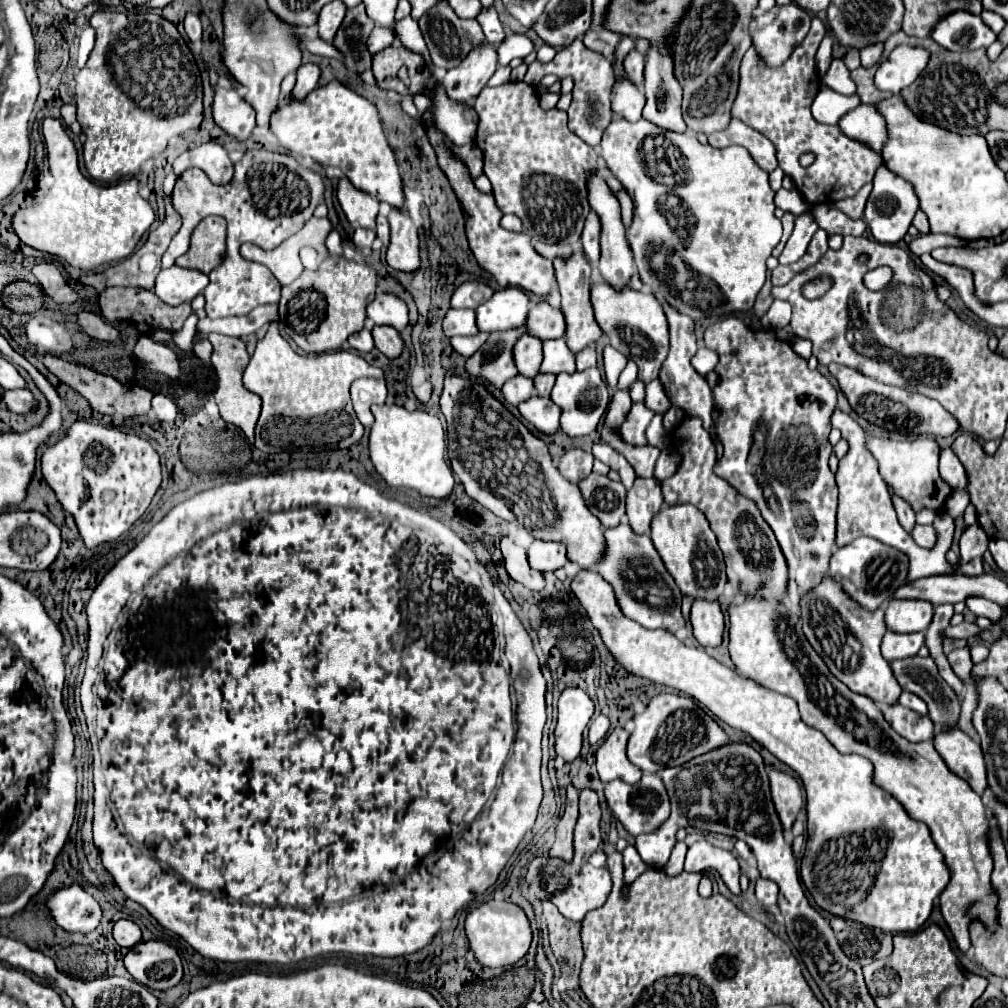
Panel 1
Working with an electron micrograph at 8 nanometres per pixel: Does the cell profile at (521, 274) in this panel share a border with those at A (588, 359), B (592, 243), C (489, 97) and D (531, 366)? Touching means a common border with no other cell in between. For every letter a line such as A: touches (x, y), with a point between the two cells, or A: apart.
A: apart
B: apart
C: touches (496, 204)
D: apart

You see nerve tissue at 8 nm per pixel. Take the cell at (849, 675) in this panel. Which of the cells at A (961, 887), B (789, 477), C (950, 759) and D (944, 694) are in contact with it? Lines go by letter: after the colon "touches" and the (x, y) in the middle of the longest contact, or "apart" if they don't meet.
A: touches (831, 671)
B: touches (815, 587)
C: apart
D: touches (895, 677)

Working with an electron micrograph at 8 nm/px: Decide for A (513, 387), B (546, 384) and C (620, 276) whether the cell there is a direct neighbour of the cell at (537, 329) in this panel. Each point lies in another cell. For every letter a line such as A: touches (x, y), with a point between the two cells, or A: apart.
A: apart
B: apart
C: apart

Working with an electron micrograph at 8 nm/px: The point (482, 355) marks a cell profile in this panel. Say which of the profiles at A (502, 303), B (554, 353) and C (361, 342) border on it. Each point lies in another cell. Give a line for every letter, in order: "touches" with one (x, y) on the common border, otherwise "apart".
A: touches (507, 329)
B: apart
C: apart

